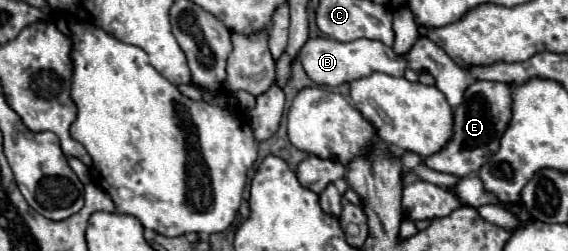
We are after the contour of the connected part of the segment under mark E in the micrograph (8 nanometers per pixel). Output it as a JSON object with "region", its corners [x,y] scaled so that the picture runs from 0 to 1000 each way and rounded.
{"region":[[[836,323],[822,347],[815,410],[801,426],[798,442],[798,546],[790,570],[762,610],[759,625],[748,625],[748,657],[762,681],[794,689],[805,705],[819,705],[826,689],[836,689],[847,673],[847,657],[875,602],[882,530],[893,514],[893,490],[900,474],[900,355],[893,331],[871,331],[871,323]]]}

